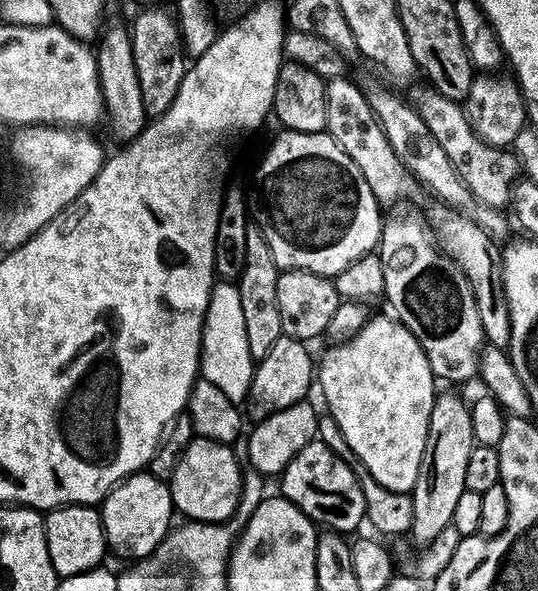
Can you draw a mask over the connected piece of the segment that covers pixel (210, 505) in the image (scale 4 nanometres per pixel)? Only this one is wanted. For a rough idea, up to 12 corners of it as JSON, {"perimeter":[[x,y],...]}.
{"perimeter":[[193,437],[170,477],[185,519],[225,522],[240,500],[231,445]]}

